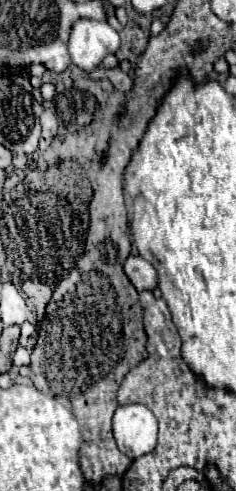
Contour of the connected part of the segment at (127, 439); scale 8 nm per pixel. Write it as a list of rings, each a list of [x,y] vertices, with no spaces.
[[[142,404],[118,406],[112,418],[114,440],[128,458],[140,458],[154,450],[158,442],[156,416]]]

